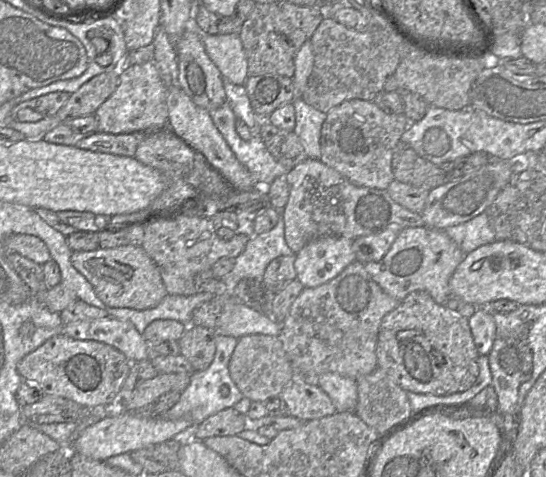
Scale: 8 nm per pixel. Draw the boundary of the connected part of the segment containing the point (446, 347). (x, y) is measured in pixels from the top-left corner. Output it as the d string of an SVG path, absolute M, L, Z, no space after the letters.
M426 291L411 292L381 321L376 347L378 367L406 392L450 395L467 391L479 375L479 353L468 319L436 303Z

